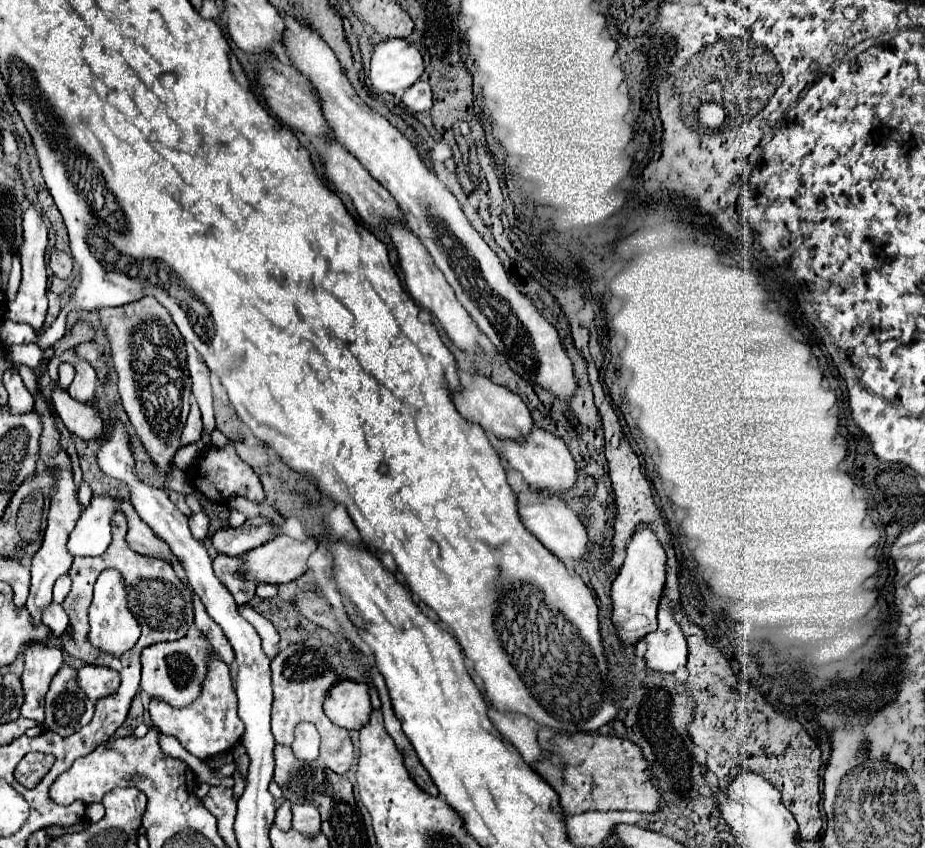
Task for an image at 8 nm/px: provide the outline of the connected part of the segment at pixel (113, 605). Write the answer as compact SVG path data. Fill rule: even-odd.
M104 570L96 580L94 600L90 606L88 638L96 648L106 650L110 654L124 654L140 638L140 626L138 626L134 614L130 614L130 608L126 602L126 584L122 582L122 574L118 574L116 570Z

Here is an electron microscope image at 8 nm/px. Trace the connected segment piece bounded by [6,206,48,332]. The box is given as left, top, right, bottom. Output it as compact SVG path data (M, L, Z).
M32 206L28 212L22 214L22 230L24 230L24 244L20 248L20 258L22 258L22 284L18 290L18 296L12 304L6 306L6 316L12 322L26 323L38 332L44 324L46 310L48 310L48 298L46 298L46 264L44 264L44 252L48 244L48 232L46 226L42 224L40 212L34 210Z

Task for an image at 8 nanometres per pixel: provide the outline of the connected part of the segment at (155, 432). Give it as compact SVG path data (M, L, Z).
M152 296L118 308L104 308L100 312L100 322L110 342L122 406L152 460L164 474L168 474L190 410L188 400L192 386L186 368L186 342L168 310Z

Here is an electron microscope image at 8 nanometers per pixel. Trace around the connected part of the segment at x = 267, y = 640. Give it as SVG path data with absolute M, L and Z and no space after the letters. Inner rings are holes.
M240 606L238 610L240 610L240 616L246 618L246 620L256 628L256 632L260 634L264 652L266 652L270 658L274 658L274 656L278 654L278 650L280 650L280 636L278 636L278 632L276 632L276 628L274 628L264 616L260 616L258 612L254 612L250 606Z

